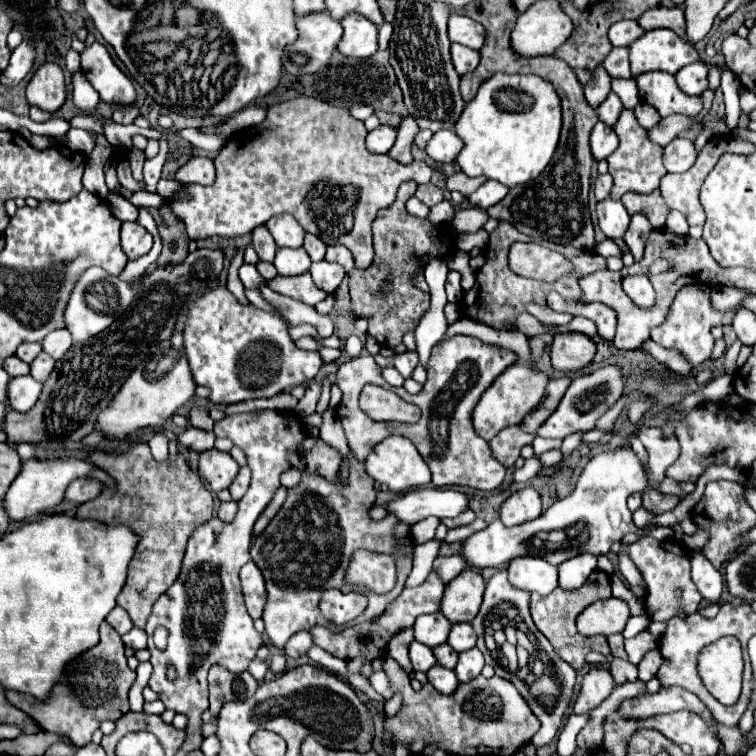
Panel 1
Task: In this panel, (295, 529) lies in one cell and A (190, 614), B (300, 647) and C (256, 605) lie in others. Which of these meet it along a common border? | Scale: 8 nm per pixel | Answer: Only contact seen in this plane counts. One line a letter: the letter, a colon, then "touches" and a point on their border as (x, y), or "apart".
A: touches (249, 549)
B: touches (291, 637)
C: touches (264, 585)

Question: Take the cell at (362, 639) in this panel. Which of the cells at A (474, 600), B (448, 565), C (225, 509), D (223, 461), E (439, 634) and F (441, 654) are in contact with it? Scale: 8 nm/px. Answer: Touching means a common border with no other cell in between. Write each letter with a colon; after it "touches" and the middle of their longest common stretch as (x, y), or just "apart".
A: touches (442, 596)
B: touches (439, 576)
C: apart
D: apart
E: touches (424, 614)
F: apart

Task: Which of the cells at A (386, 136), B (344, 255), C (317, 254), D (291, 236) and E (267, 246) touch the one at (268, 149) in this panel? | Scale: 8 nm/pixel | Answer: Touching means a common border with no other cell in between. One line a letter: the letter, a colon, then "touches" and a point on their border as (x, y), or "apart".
A: touches (369, 150)
B: touches (347, 248)
C: touches (317, 236)
D: touches (293, 218)
E: touches (256, 226)

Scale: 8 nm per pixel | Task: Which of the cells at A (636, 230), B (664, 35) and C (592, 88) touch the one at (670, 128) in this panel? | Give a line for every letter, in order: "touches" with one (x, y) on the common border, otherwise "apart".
A: apart
B: apart
C: apart

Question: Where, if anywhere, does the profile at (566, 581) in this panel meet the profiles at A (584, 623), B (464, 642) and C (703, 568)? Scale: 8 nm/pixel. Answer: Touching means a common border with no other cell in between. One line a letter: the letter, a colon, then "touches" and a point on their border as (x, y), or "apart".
A: apart
B: apart
C: apart

